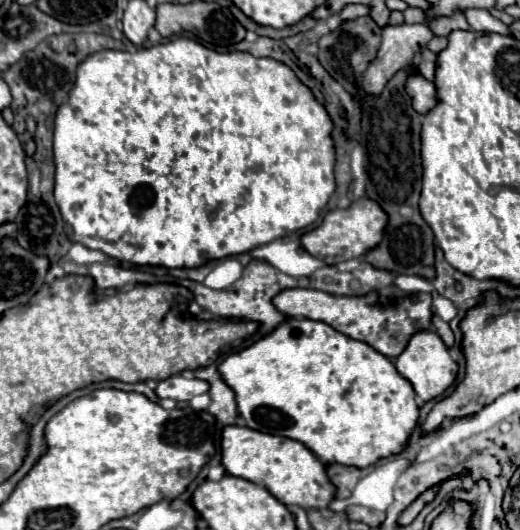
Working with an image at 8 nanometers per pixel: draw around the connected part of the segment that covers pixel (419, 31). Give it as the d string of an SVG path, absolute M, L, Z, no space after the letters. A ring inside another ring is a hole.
M396 25L382 29L380 51L368 65L362 79L362 91L370 97L380 95L386 83L396 71L412 65L414 53L430 41L430 29L426 25Z

